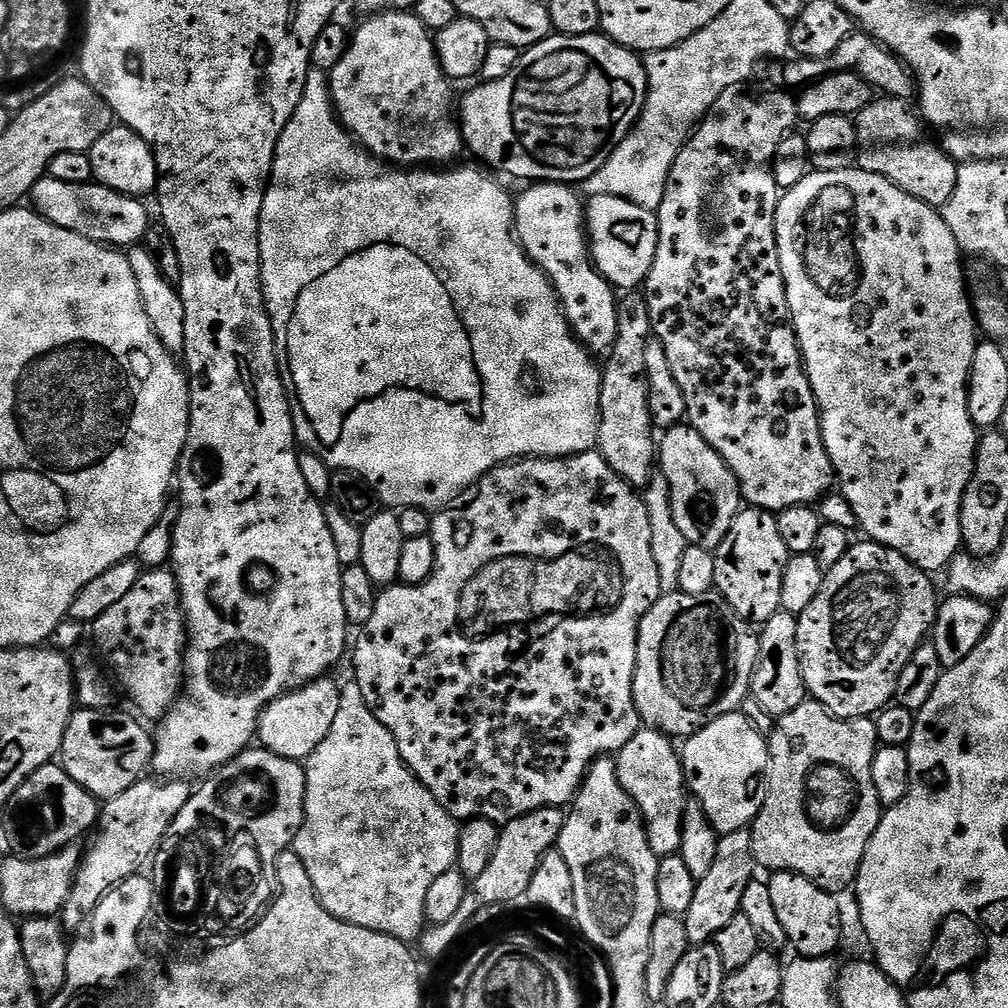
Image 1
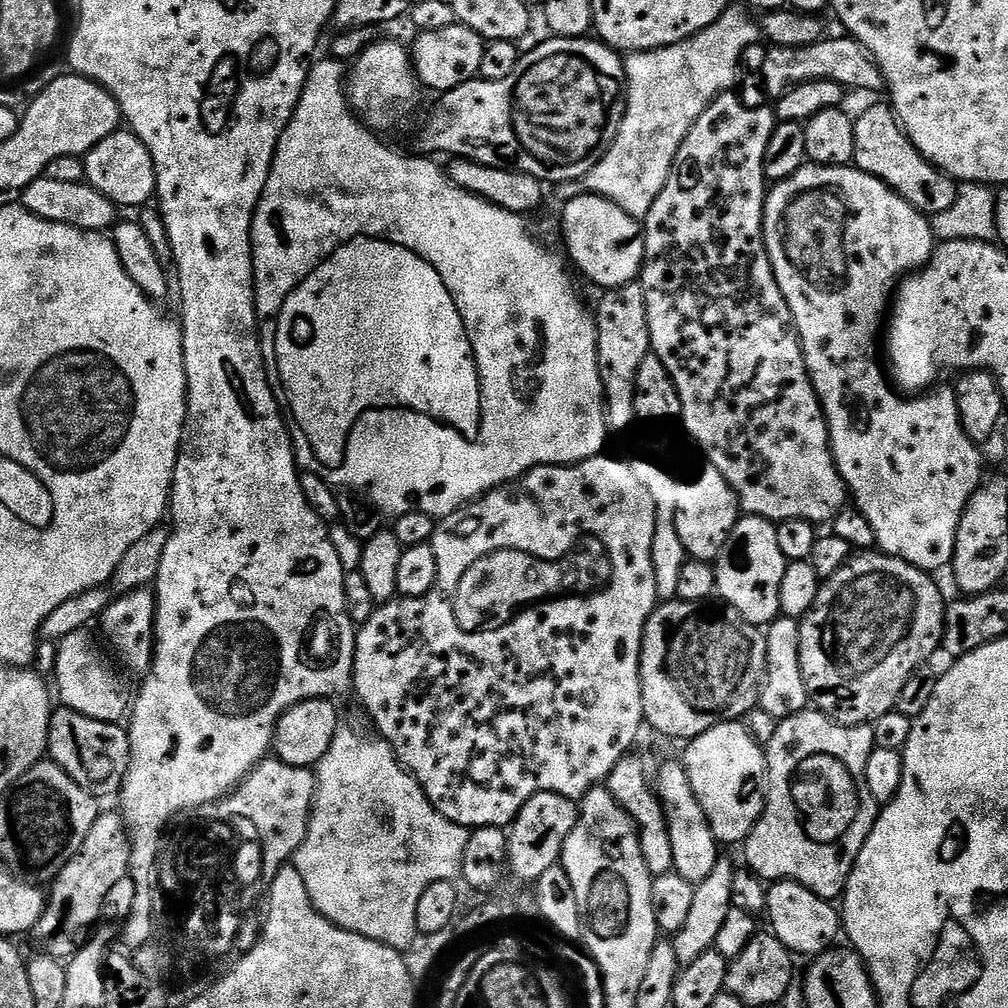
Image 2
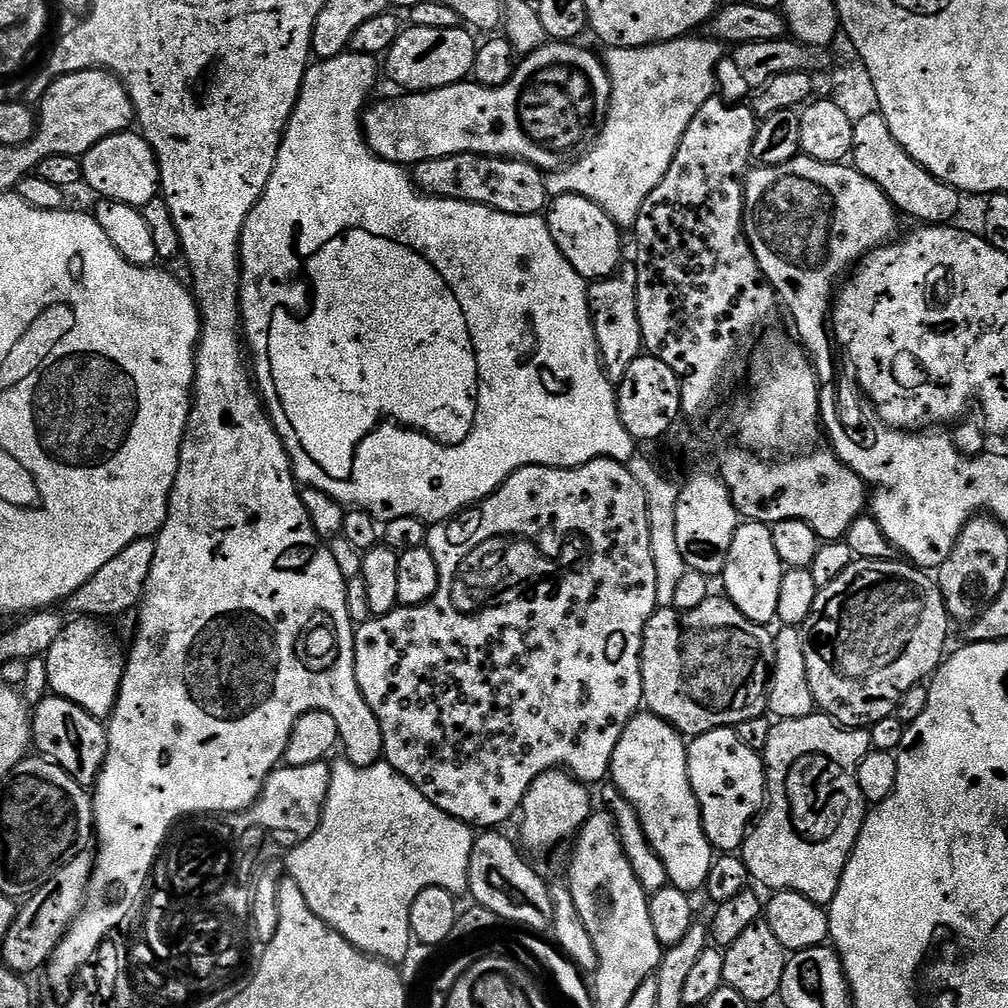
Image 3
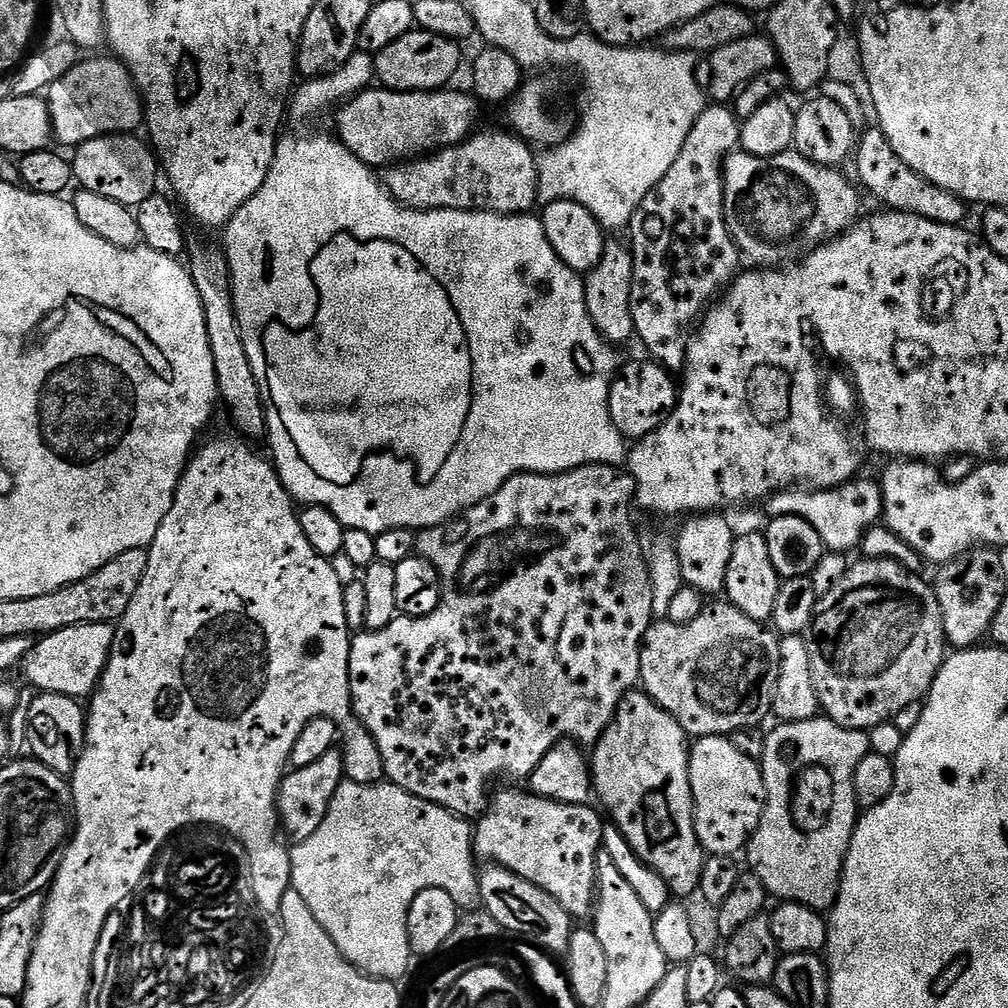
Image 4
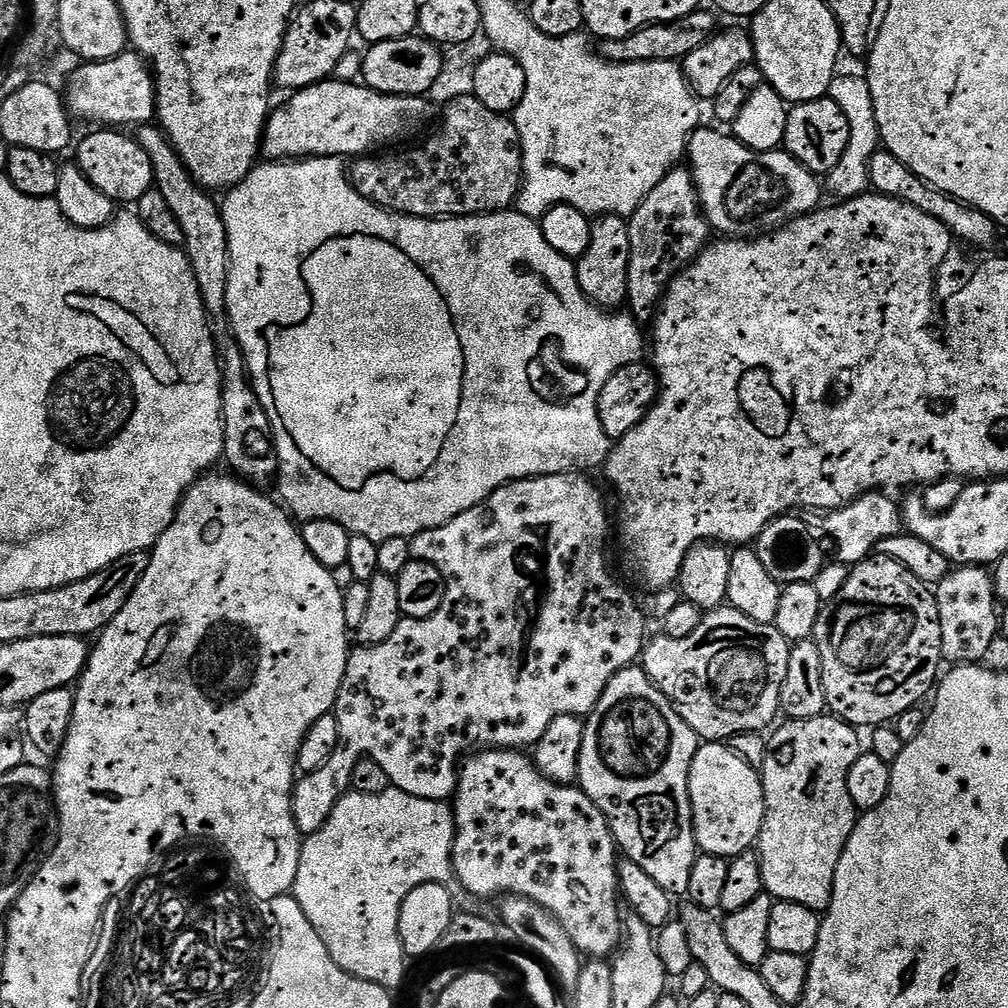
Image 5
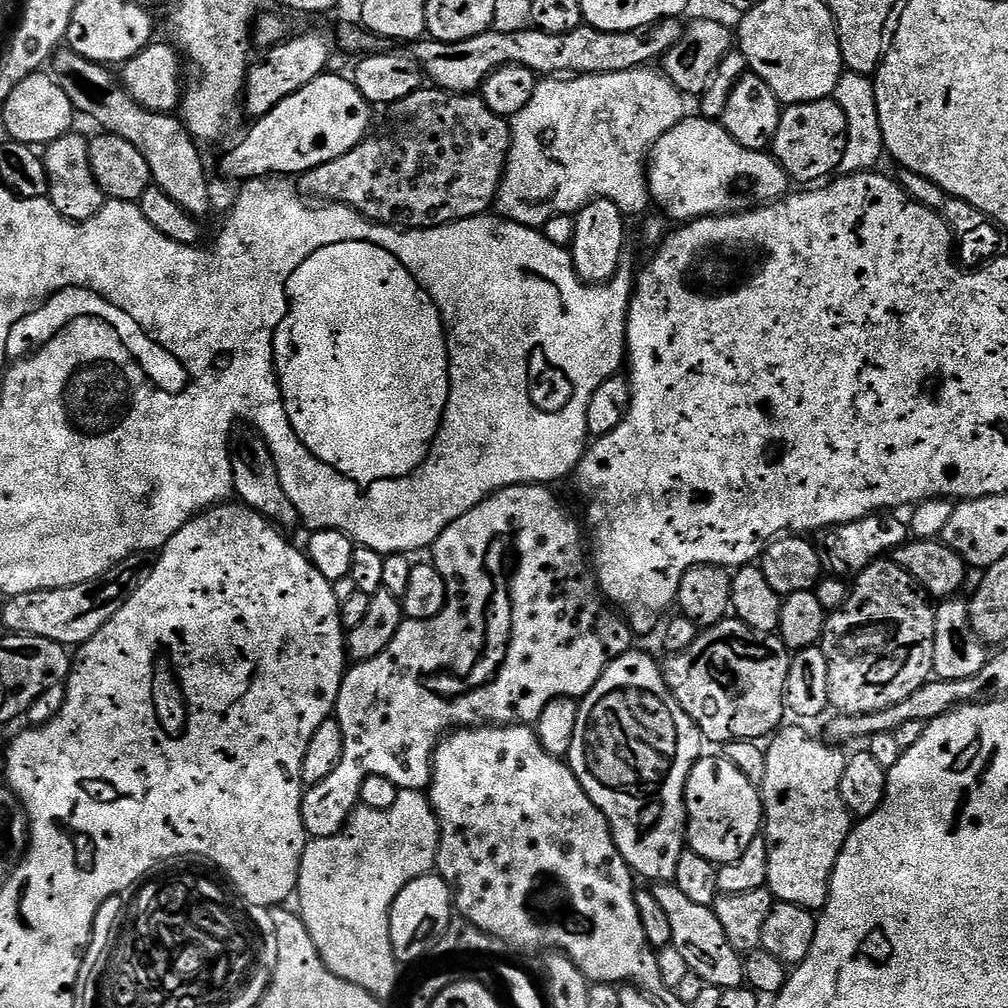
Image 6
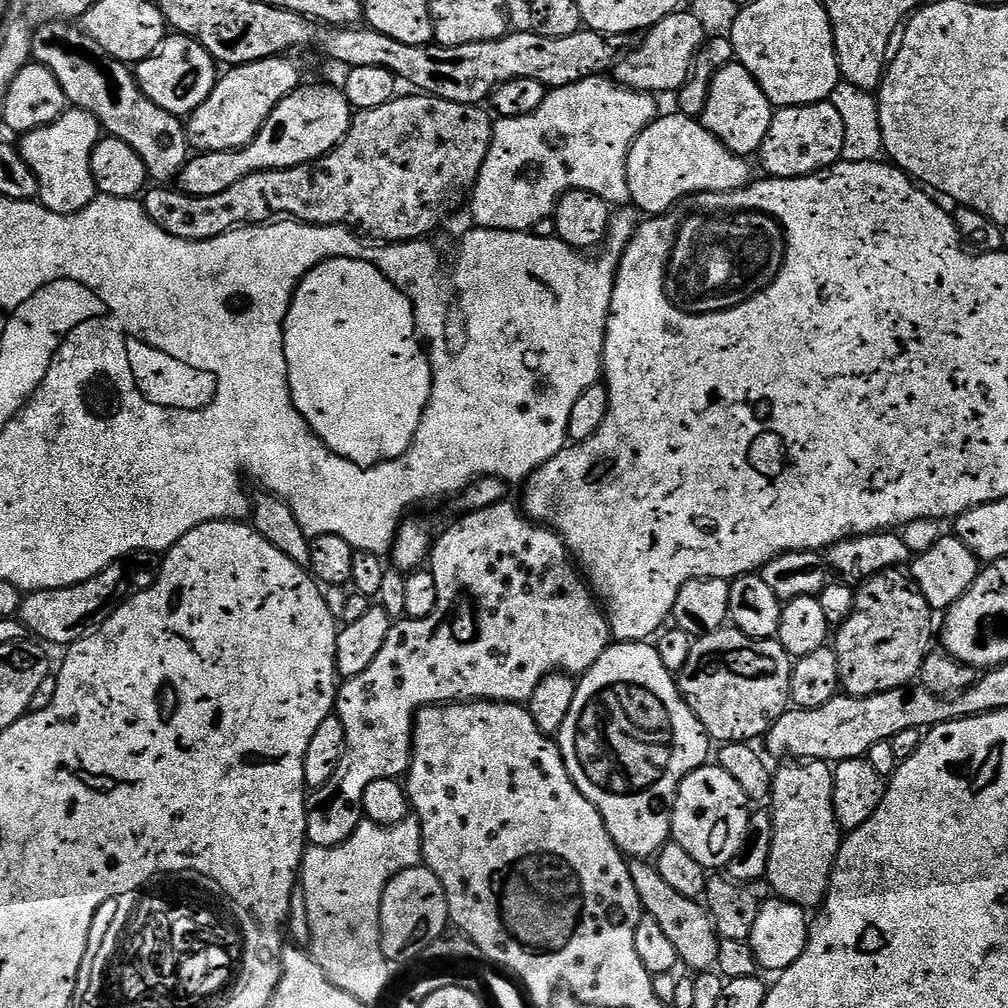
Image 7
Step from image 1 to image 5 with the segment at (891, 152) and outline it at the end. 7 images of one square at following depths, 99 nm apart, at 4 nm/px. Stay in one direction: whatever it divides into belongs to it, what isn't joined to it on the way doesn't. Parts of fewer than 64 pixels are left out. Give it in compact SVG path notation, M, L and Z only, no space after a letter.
M879 150L870 158L868 183L879 195L889 196L898 202L906 202L930 214L930 218L938 218L938 222L942 222L942 226L950 229L957 241L965 240L972 248L992 248L996 244L998 225L987 214L977 208L971 208L961 200L955 200L950 194L928 184L902 162L898 162L898 158L894 158L894 154L890 154L887 150Z

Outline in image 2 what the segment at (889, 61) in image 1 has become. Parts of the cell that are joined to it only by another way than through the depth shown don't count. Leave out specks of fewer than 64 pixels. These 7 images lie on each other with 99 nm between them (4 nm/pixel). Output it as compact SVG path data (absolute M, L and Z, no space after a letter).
M839 35L833 40L825 38L805 48L769 47L767 49L769 52L765 54L764 61L760 64L760 76L764 79L765 90L772 95L772 98L779 98L795 84L811 80L833 80L846 90L856 89L883 93L886 85L878 62L851 36Z

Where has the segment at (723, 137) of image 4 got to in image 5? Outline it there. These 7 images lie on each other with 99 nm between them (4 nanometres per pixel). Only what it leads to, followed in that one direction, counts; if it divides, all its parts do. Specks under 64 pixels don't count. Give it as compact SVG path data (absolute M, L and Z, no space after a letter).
M684 166L673 167L664 175L662 182L650 190L650 194L641 202L635 214L627 217L627 221L630 230L630 270L626 304L637 321L648 322L653 319L670 281L684 271L710 243L710 225L700 210L700 198L696 194L691 171Z

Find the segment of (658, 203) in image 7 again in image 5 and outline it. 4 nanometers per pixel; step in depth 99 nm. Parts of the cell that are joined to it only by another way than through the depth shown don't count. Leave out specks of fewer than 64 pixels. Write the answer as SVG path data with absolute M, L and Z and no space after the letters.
M701 126L693 132L692 137L688 139L686 164L696 184L700 210L715 231L717 228L720 234L728 238L755 238L761 234L775 232L795 217L807 216L808 213L821 207L821 181L809 168L799 164L788 152L783 150L755 152L747 148L745 144L740 144L736 141L736 137L727 131L712 128Z

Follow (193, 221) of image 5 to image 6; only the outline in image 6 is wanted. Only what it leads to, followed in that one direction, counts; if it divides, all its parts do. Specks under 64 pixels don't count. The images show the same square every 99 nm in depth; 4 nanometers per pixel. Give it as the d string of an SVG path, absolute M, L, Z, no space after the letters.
M69 48L57 51L52 59L53 66L54 78L62 86L62 90L65 90L66 96L70 98L73 109L79 115L81 112L82 115L89 116L100 127L97 129L103 130L107 135L126 138L126 142L130 142L130 146L134 146L134 150L138 150L138 154L142 154L142 158L146 158L146 166L150 166L153 185L164 191L170 198L174 198L174 202L178 202L178 206L182 206L182 210L186 210L191 216L204 218L204 215L212 208L212 192L208 189L208 176L204 173L204 160L200 157L199 150L196 149L199 148L197 141L193 140L192 135L188 133L183 119L172 114L152 112L149 108L144 108L125 91L123 83L117 78L117 75L115 78L109 67L92 63L80 55L74 54Z

